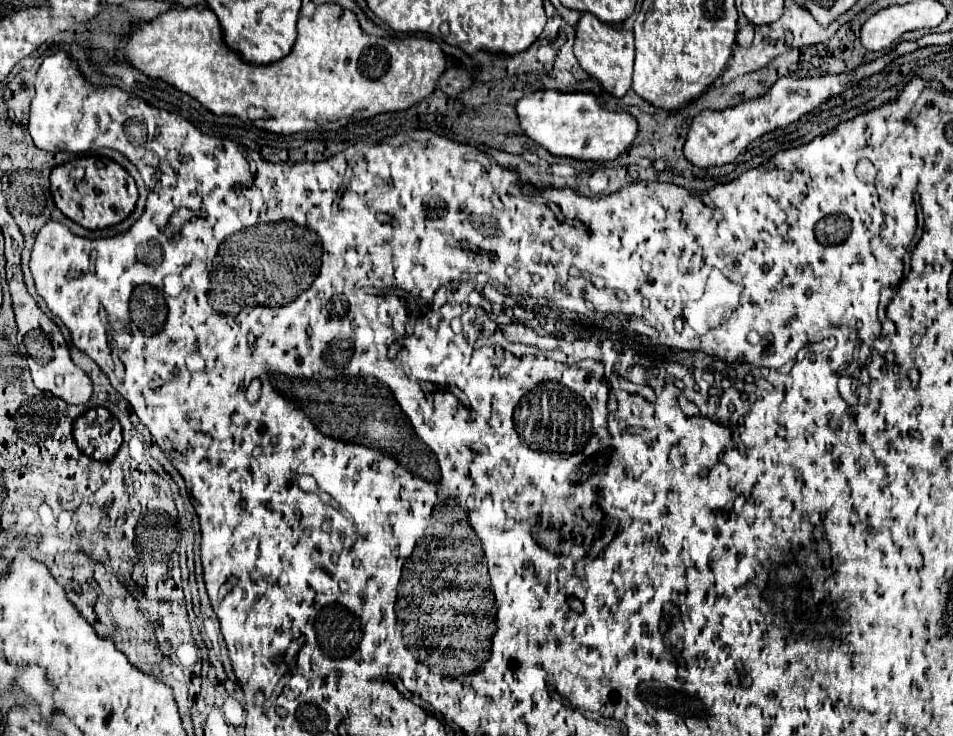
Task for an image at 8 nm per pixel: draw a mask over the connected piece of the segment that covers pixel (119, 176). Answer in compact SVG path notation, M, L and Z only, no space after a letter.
M80 156L72 162L60 164L50 174L50 190L56 206L76 224L88 230L102 230L116 226L136 206L138 188L134 178L114 160L104 156Z

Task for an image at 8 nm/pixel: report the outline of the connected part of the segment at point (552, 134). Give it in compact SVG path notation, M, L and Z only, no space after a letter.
M538 90L516 102L516 114L522 132L554 156L580 162L604 162L618 158L636 138L638 126L628 112L612 112L598 104L592 92Z

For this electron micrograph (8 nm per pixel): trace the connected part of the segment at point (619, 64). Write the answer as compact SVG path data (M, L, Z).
M582 14L580 22L576 24L576 40L574 40L574 54L580 66L594 76L606 92L614 96L624 96L632 86L632 64L634 64L634 34L624 28L614 28L610 24L600 22L594 14Z

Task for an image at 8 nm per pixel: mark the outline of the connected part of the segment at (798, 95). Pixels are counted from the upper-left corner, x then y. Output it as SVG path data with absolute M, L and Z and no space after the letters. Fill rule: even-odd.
M926 34L916 42L900 42L892 52L888 52L888 54L876 58L874 62L864 64L864 66L860 66L860 68L856 68L856 70L852 70L848 74L844 72L844 74L828 74L828 76L798 78L798 80L790 78L790 76L784 76L764 96L760 96L756 100L748 100L748 102L742 102L738 106L732 106L732 108L726 108L726 110L718 110L718 112L706 110L700 116L696 116L692 126L690 126L690 132L688 132L688 138L686 138L686 144L684 144L684 156L696 168L712 168L712 166L730 164L758 136L762 136L766 132L772 132L776 128L788 126L788 124L796 122L800 116L816 110L828 98L842 94L848 88L848 80L850 82L858 82L858 80L862 80L866 76L878 74L894 58L904 56L908 52L914 52L914 50L918 50L922 46L932 46L932 34Z

